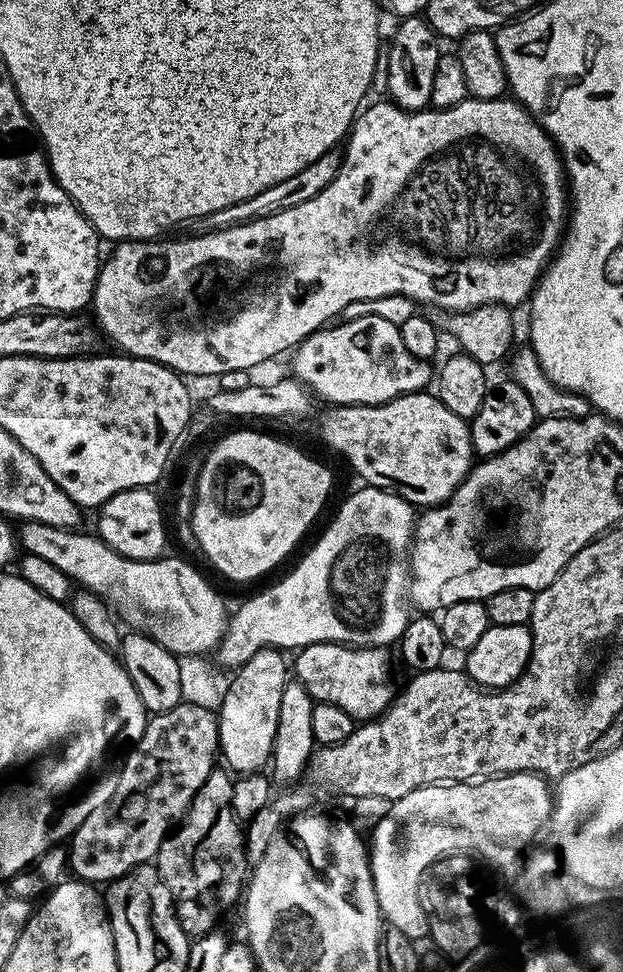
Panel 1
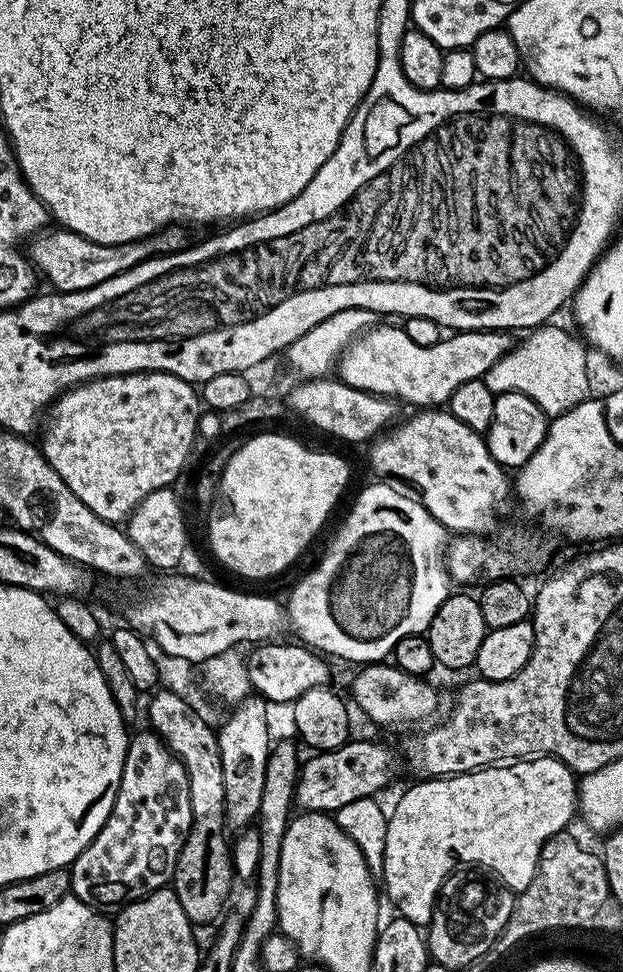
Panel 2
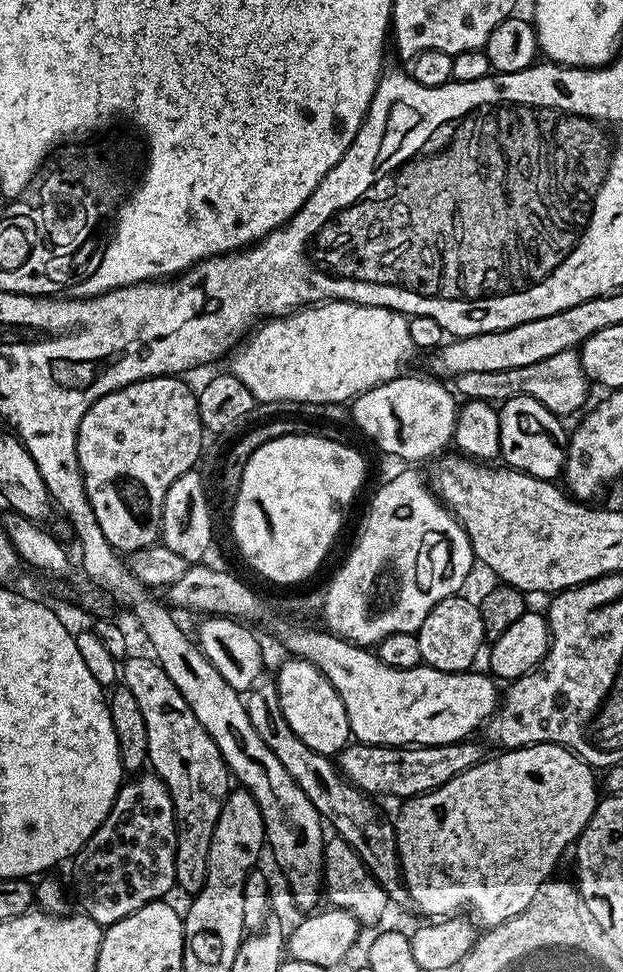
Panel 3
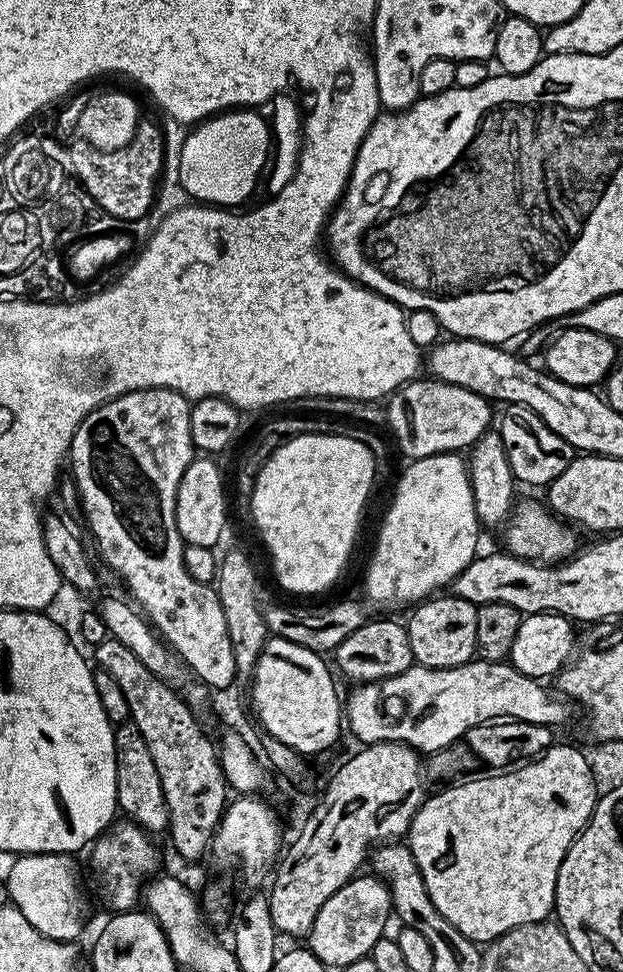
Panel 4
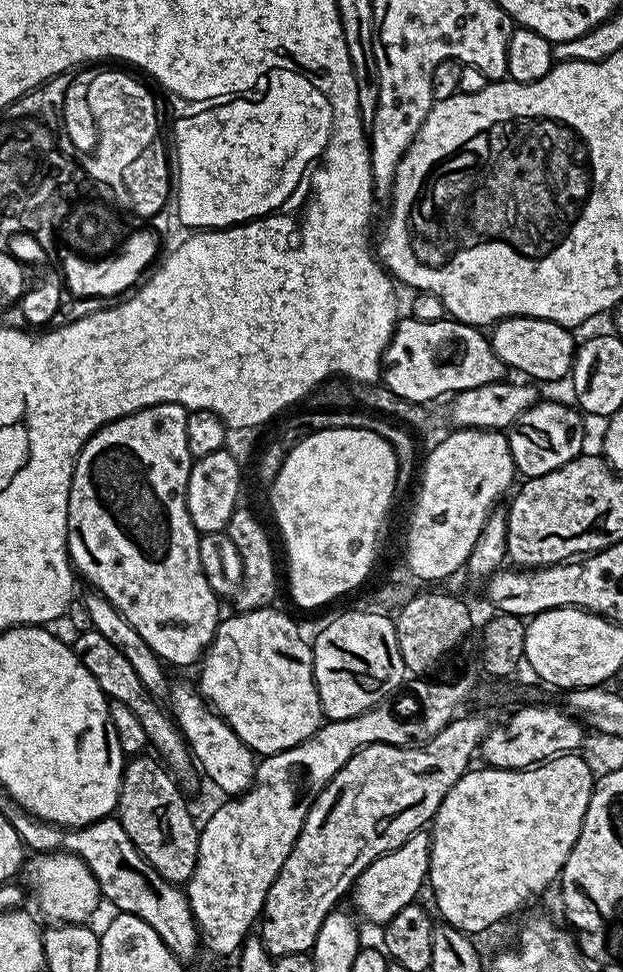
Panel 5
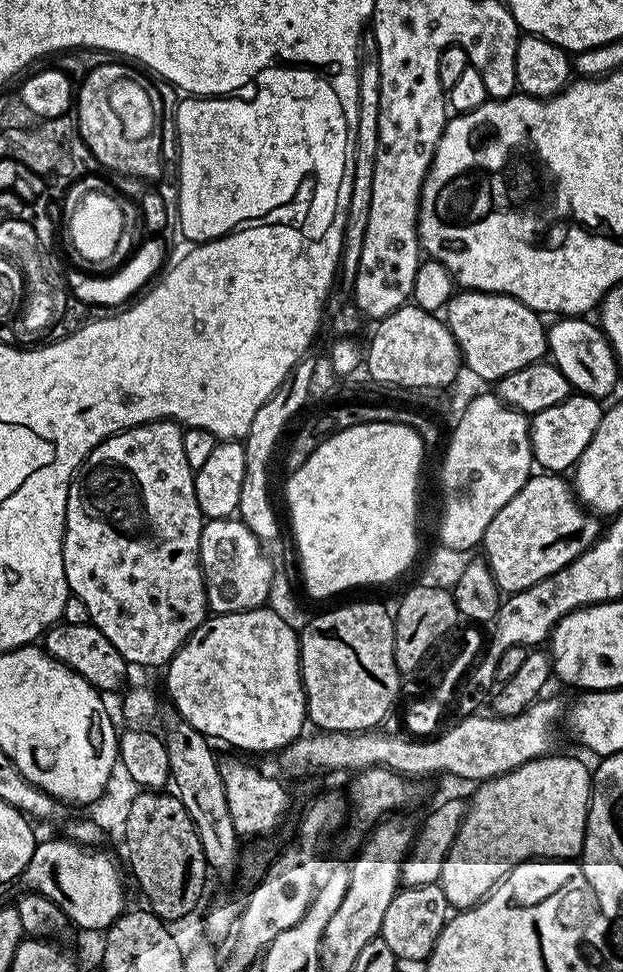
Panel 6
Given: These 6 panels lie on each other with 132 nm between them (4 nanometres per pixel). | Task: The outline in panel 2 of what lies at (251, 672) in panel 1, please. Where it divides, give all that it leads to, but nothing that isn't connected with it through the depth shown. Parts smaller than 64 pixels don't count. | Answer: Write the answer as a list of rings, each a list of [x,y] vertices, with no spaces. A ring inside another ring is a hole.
[[[249,694],[241,699],[224,725],[219,725],[220,753],[222,754],[222,782],[226,786],[224,823],[229,829],[243,830],[259,817],[262,790],[266,782],[266,762],[270,751],[268,744],[269,701]]]

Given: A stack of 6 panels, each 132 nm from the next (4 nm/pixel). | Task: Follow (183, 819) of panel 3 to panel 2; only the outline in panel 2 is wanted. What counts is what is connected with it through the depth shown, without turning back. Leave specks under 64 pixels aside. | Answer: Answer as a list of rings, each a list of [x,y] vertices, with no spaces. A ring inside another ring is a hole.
[[[156,690],[151,693],[150,699],[148,720],[152,723],[149,724],[151,731],[156,732],[182,762],[182,766],[186,766],[186,774],[190,778],[192,825],[176,863],[174,891],[178,902],[182,902],[182,910],[186,910],[186,918],[193,925],[200,926],[210,923],[212,919],[215,921],[225,911],[226,901],[233,891],[230,840],[224,837],[226,786],[222,782],[220,738],[217,729],[211,728],[213,725],[200,718],[195,709],[178,694]]]

